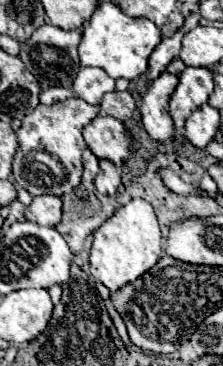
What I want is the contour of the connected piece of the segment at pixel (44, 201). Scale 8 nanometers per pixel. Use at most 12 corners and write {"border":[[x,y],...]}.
{"border":[[56,195],[34,197],[26,219],[44,227],[60,223],[62,199]]}

